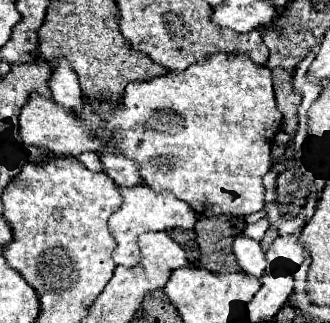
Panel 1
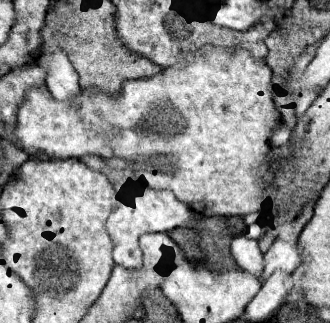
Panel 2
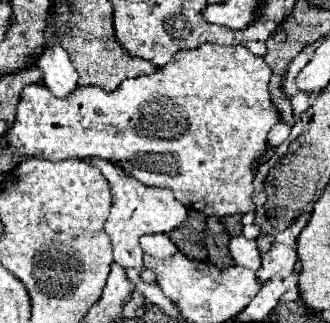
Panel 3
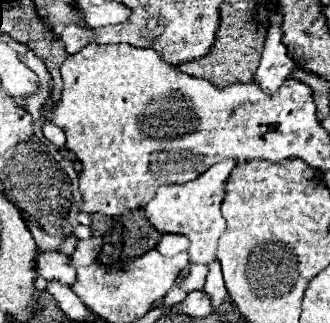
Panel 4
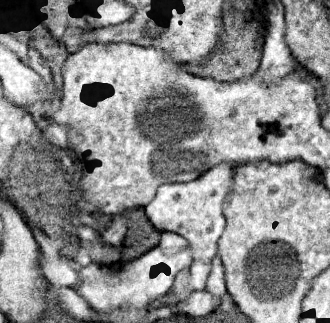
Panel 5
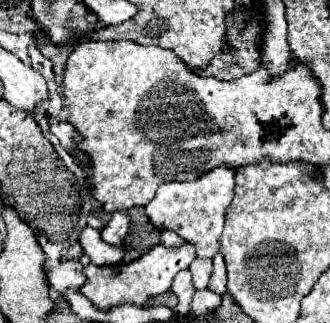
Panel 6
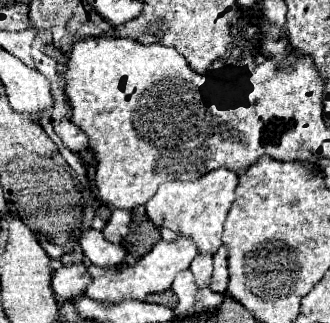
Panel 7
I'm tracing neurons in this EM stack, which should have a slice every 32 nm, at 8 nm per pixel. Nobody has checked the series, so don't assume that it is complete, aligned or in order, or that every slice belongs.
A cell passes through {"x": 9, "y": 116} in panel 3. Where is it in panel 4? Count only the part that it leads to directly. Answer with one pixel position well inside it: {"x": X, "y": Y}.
{"x": 325, "y": 92}

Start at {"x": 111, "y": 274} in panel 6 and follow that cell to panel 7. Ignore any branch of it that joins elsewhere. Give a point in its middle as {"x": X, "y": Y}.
{"x": 154, "y": 274}

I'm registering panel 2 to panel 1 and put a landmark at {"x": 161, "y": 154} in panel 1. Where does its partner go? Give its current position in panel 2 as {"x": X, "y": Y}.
{"x": 161, "y": 154}

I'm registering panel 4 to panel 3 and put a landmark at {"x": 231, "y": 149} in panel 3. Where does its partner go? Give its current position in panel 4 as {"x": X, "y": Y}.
{"x": 98, "y": 149}

